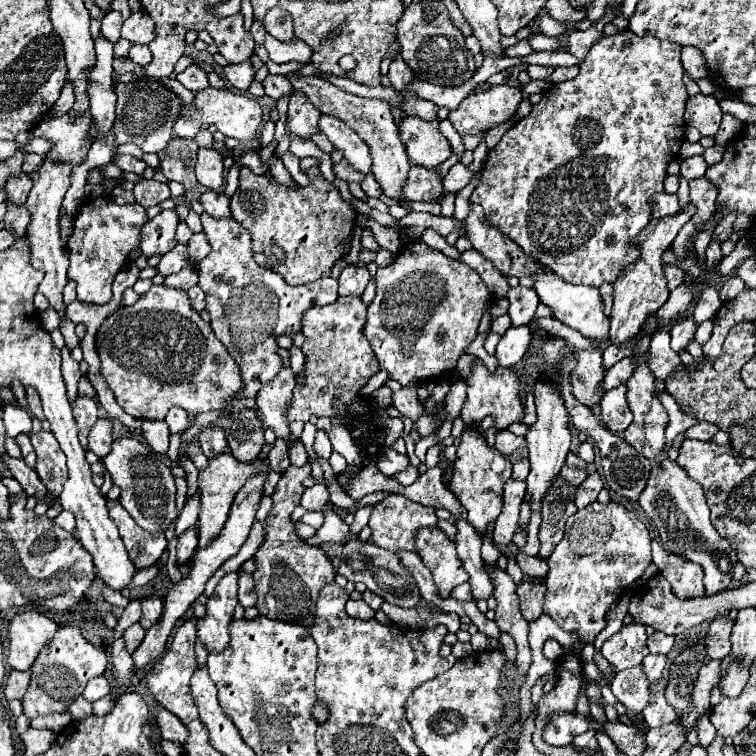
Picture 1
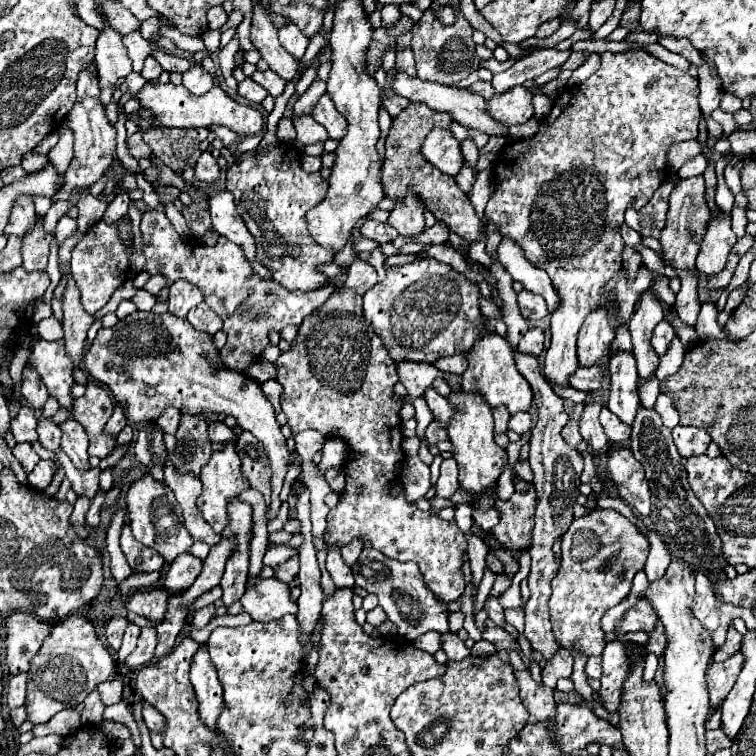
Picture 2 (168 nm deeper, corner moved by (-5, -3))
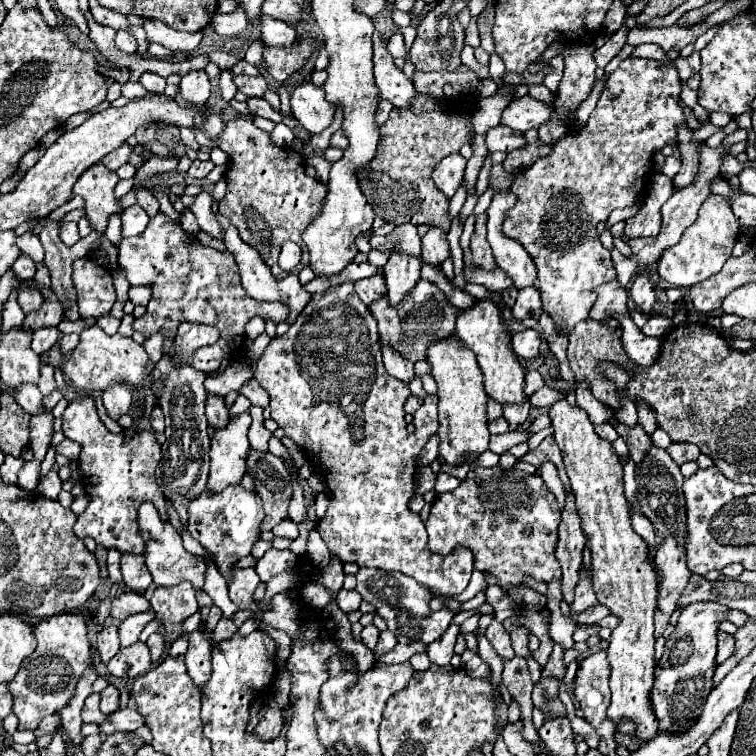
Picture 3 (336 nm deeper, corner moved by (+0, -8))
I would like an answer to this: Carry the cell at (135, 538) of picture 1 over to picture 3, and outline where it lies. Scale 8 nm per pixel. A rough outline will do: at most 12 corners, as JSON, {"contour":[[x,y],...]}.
{"contour":[[121,554],[121,574],[133,592],[151,586],[151,574],[141,556]]}

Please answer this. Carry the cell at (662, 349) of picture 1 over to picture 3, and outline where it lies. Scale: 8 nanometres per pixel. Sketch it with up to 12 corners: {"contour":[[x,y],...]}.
{"contour":[[653,314],[641,330],[647,336],[661,336],[671,318]]}

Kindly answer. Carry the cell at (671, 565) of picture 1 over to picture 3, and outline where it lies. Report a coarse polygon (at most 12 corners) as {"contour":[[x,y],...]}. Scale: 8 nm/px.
{"contour":[[697,602],[655,668],[659,732],[683,732],[713,688],[729,608]]}

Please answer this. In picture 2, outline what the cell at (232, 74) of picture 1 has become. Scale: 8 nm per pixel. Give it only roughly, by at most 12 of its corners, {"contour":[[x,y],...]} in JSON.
{"contour":[[248,77],[238,85],[238,95],[262,103],[268,91]]}

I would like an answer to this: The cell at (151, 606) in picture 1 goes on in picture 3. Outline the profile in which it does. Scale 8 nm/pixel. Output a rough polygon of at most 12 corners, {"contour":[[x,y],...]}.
{"contour":[[125,590],[115,596],[111,616],[125,620],[151,608],[143,594]]}

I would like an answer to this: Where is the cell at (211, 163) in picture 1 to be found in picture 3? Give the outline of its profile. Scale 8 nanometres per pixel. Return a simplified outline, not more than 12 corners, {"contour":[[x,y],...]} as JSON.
{"contour":[[195,160],[187,174],[193,180],[203,180],[211,170],[213,162]]}

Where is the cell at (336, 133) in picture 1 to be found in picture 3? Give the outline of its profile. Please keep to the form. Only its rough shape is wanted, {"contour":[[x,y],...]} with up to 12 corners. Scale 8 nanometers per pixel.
{"contour":[[303,82],[291,114],[311,134],[331,126],[335,108],[323,88]]}

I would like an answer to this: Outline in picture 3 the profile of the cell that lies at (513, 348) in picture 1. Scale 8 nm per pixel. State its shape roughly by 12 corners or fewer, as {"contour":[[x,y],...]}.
{"contour":[[533,328],[517,330],[511,338],[515,354],[527,360],[539,356]]}

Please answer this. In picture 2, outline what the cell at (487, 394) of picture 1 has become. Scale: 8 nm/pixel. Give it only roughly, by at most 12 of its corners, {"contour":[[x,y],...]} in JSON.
{"contour":[[494,331],[466,353],[464,391],[490,407],[528,411],[532,389]]}

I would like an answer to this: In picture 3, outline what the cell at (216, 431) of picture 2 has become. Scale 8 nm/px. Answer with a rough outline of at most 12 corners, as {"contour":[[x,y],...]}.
{"contour":[[207,394],[207,420],[215,430],[229,422],[221,396]]}

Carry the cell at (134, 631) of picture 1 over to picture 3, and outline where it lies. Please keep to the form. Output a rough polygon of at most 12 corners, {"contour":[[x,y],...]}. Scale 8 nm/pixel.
{"contour":[[141,640],[121,648],[107,664],[117,678],[135,678],[151,668]]}

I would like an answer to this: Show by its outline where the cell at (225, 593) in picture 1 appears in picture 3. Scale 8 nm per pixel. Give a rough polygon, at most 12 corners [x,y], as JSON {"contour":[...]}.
{"contour":[[243,486],[203,492],[187,530],[231,580],[259,538],[263,504]]}

